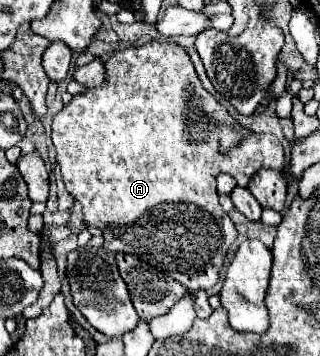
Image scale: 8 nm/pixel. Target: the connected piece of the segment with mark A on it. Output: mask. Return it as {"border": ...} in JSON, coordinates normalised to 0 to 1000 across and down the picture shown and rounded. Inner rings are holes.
{"border":[[[466,115],[447,132],[428,138],[391,138],[391,143],[366,143],[359,154],[341,160],[341,171],[328,177],[328,239],[303,244],[303,250],[272,250],[266,267],[241,267],[228,272],[228,289],[216,289],[209,301],[197,301],[191,317],[178,317],[178,329],[166,334],[166,407],[178,419],[178,447],[184,447],[184,475],[191,475],[191,497],[203,514],[203,531],[216,537],[216,548],[247,565],[259,576],[259,598],[266,598],[266,621],[278,638],[309,638],[322,649],[328,683],[322,694],[341,699],[347,711],[403,711],[434,722],[441,733],[503,756],[509,767],[528,767],[528,778],[541,778],[547,789],[572,795],[591,817],[622,817],[622,812],[659,812],[678,789],[684,789],[684,761],[697,750],[697,728],[703,711],[716,699],[716,688],[741,671],[741,643],[722,621],[709,621],[703,593],[691,587],[684,565],[678,565],[678,492],[684,486],[716,486],[741,503],[741,514],[772,514],[778,497],[791,497],[791,486],[803,486],[809,475],[834,469],[834,475],[891,475],[891,447],[884,447],[884,413],[878,402],[853,385],[853,379],[816,379],[816,374],[791,374],[784,385],[759,390],[741,413],[728,413],[716,430],[684,430],[684,402],[678,402],[678,374],[659,368],[666,351],[678,340],[716,346],[716,351],[747,351],[747,340],[691,295],[678,289],[678,278],[666,267],[653,267],[609,194],[603,177],[591,166],[591,154],[578,149],[572,132],[547,126],[547,121],[497,121],[497,115]]]}

